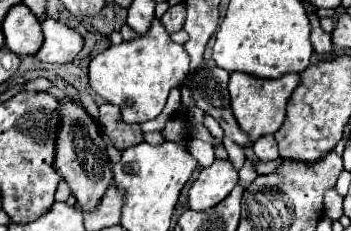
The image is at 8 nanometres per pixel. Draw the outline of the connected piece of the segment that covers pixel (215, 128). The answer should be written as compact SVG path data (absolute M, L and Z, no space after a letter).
M205 115L203 125L209 130L209 132L215 138L222 140L224 136L223 129L220 124L210 115Z

